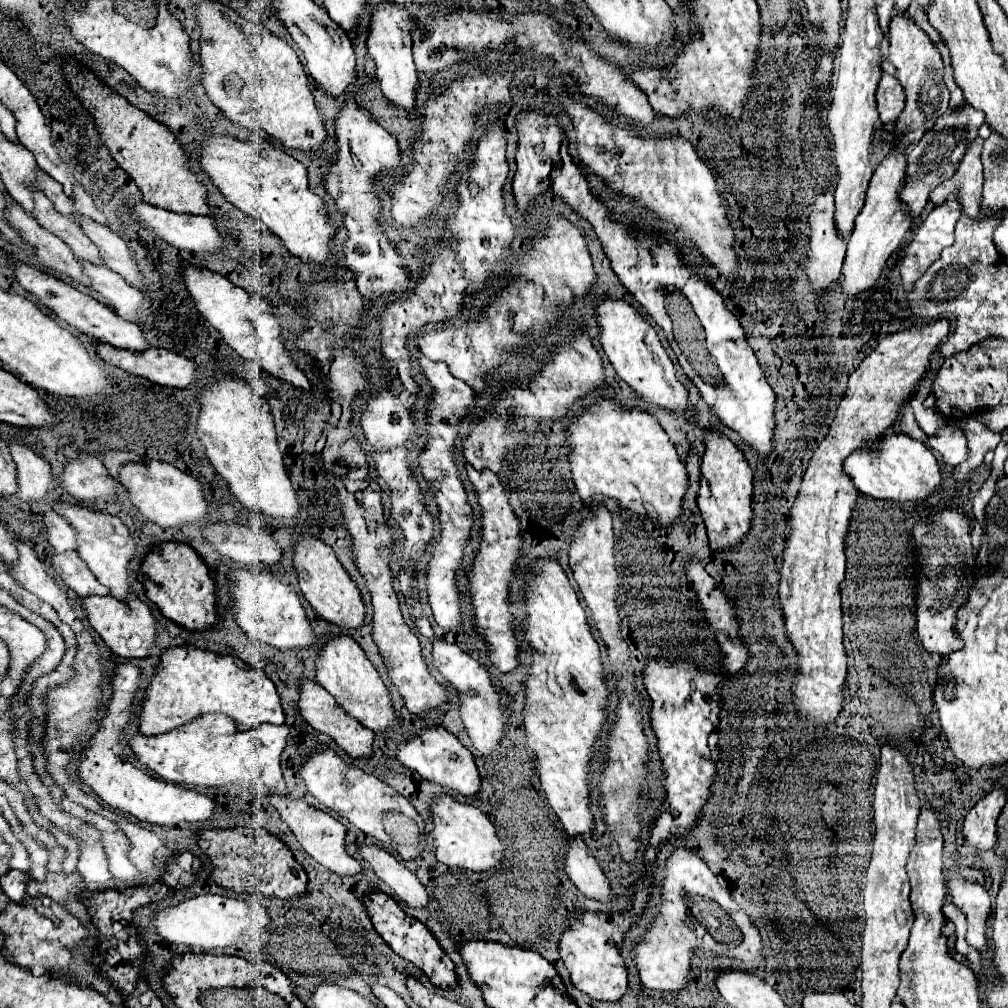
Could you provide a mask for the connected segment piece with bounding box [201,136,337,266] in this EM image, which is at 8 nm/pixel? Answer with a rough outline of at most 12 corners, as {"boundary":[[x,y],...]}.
{"boundary":[[269,140],[203,144],[201,166],[299,262],[337,228],[305,166]]}

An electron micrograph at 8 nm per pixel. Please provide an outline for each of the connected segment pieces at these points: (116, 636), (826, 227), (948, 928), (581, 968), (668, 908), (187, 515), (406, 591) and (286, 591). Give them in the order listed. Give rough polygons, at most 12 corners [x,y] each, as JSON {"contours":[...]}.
{"contours":[[[137,596],[81,600],[89,624],[123,658],[149,658],[157,620]],[[833,194],[811,214],[807,276],[817,292],[841,276],[847,240]],[[951,920],[943,924],[943,936],[949,940],[951,956],[963,962],[961,954],[955,952],[955,924]],[[585,912],[567,922],[561,958],[593,1000],[621,1000],[625,916]],[[691,850],[667,858],[641,982],[681,992],[691,954],[761,962],[761,934]],[[159,460],[103,464],[157,526],[205,518],[201,484]],[[403,568],[397,580],[405,601],[412,593],[411,580]],[[233,570],[237,624],[281,652],[319,646],[299,596]]]}

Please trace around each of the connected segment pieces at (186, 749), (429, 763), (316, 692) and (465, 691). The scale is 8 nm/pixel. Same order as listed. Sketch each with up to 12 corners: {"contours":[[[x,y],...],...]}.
{"contours":[[[207,714],[131,748],[167,782],[285,786],[289,728]],[[445,728],[399,744],[397,760],[423,780],[471,798],[473,754]],[[301,682],[299,710],[351,758],[373,756],[373,730],[323,686]],[[433,638],[433,662],[461,694],[473,746],[491,756],[507,730],[485,666],[459,646]]]}

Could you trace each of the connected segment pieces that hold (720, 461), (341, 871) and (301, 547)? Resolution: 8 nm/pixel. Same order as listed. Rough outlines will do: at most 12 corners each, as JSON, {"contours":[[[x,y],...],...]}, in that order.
{"contours":[[[707,432],[697,502],[711,550],[753,528],[753,472]],[[270,794],[303,850],[337,876],[361,864],[345,826],[302,799]],[[305,536],[295,568],[305,600],[343,630],[365,624],[357,584],[335,552]]]}

